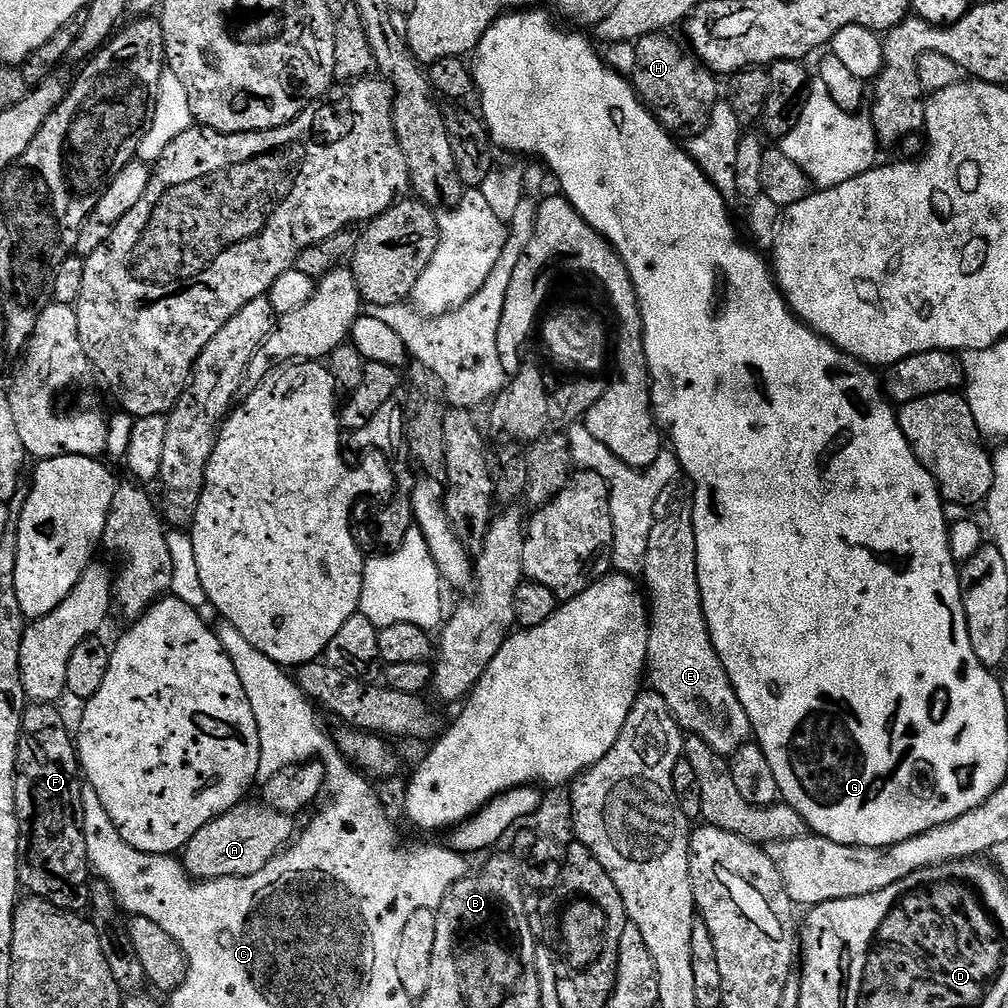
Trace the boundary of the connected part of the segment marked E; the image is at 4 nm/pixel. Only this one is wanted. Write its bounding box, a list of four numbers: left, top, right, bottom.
[642,478,754,758]

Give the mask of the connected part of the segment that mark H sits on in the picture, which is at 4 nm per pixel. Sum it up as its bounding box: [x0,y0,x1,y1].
[630,32,720,140]

